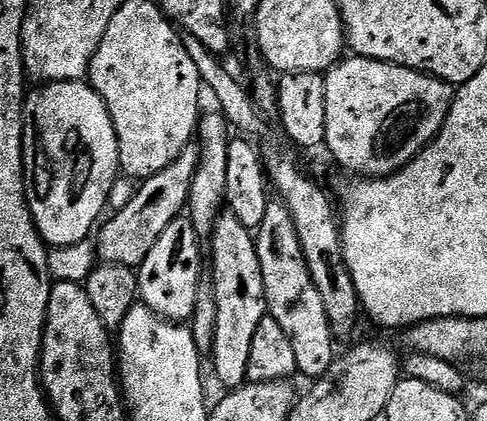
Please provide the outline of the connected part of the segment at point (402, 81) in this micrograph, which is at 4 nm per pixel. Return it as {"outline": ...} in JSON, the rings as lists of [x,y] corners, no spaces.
{"outline":[[[350,56],[342,59],[324,74],[325,90],[327,91],[327,131],[325,132],[324,148],[349,172],[349,175],[356,175],[361,179],[376,179],[378,177],[389,177],[399,172],[403,167],[410,165],[414,159],[425,150],[430,143],[441,133],[443,123],[447,119],[449,109],[453,105],[455,96],[454,86],[441,81],[437,77],[431,77],[428,73],[421,73],[418,69],[408,69],[405,65],[393,65],[390,61],[373,61],[369,57]]]}

